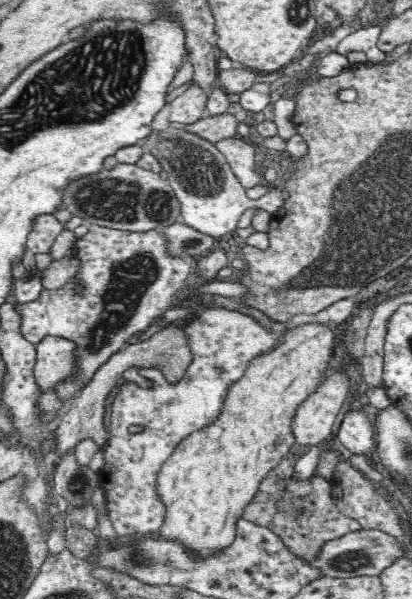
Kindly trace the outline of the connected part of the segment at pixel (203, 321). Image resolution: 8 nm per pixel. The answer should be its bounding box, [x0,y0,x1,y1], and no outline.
[97,309,280,538]

